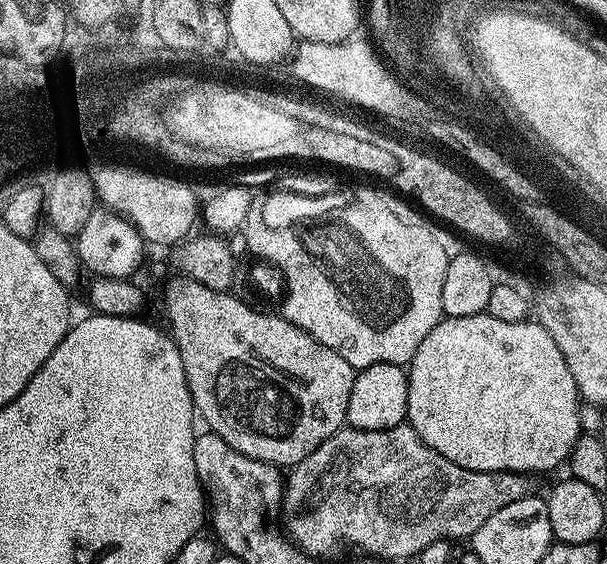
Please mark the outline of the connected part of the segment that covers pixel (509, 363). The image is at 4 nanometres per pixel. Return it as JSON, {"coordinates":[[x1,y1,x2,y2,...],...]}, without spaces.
{"coordinates":[[473,315,472,317,443,317,431,329,426,337,420,341,413,357,410,358,406,371,407,405,405,422,428,445,428,449,436,449,440,457,448,457,448,461,456,461,464,469,473,471,520,471,530,473,534,471,550,471,567,462,572,448,575,446,578,430,582,423,578,420,578,403,580,394,572,373,565,364,556,343,537,321,496,321,496,317,487,315]]}

